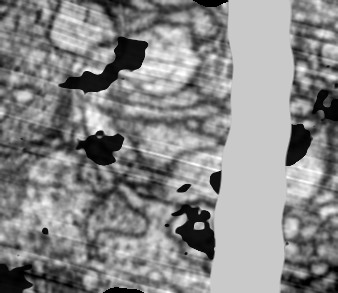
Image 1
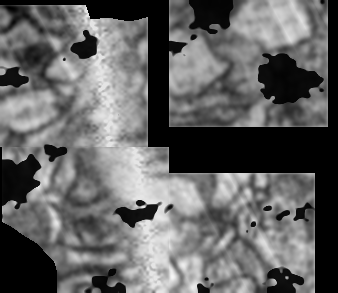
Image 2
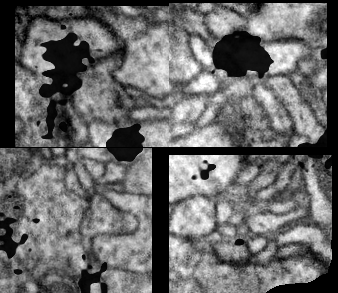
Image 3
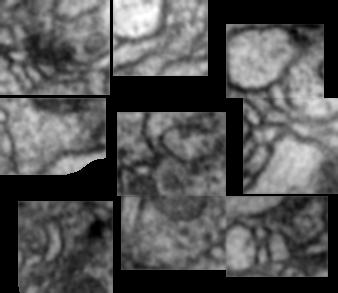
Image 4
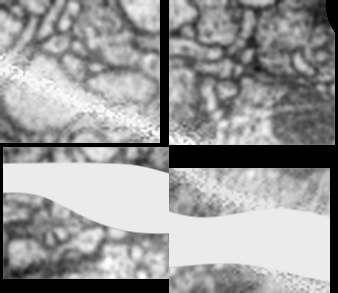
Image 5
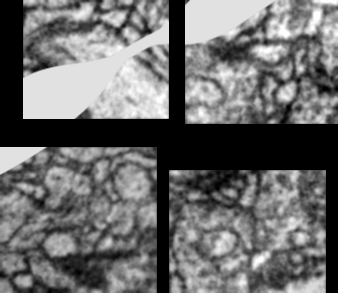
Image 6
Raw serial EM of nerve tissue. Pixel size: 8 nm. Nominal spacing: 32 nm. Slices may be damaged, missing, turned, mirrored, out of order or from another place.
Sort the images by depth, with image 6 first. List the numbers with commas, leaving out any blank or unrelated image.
6, 5, 4, 2, 1, 3

